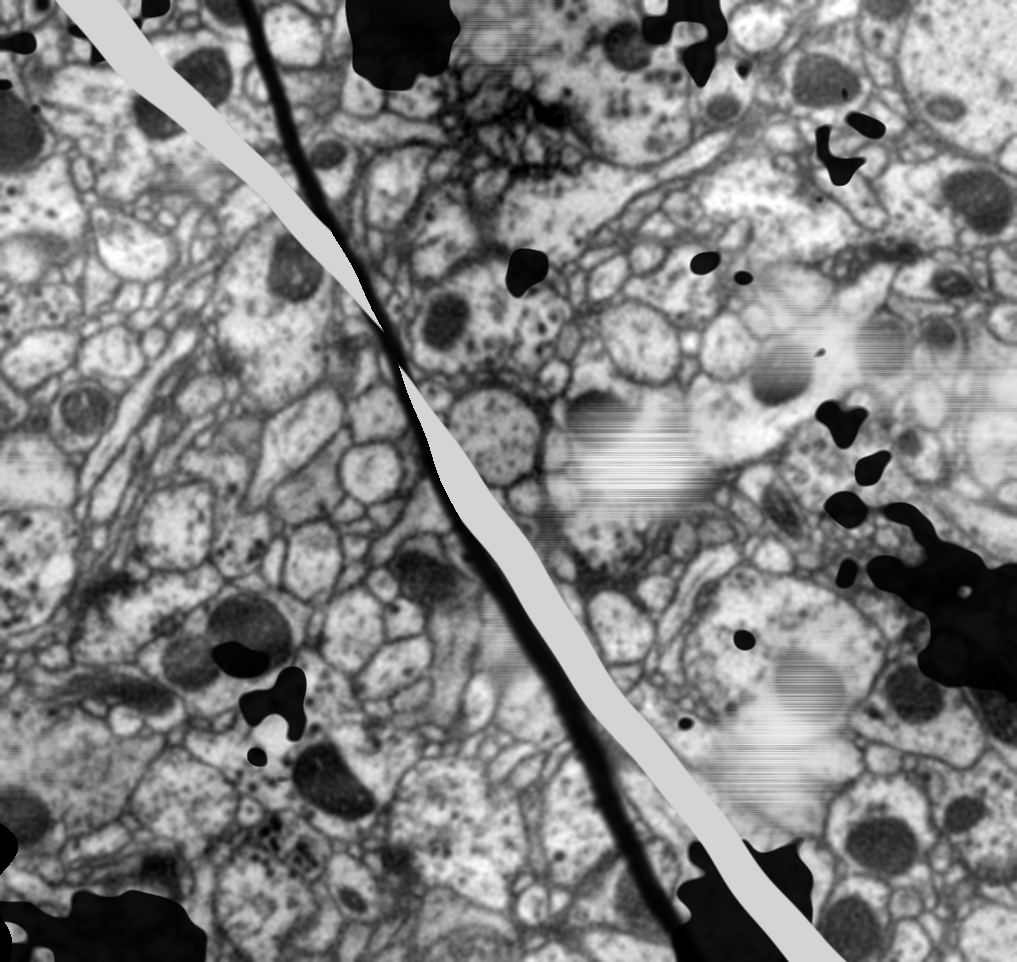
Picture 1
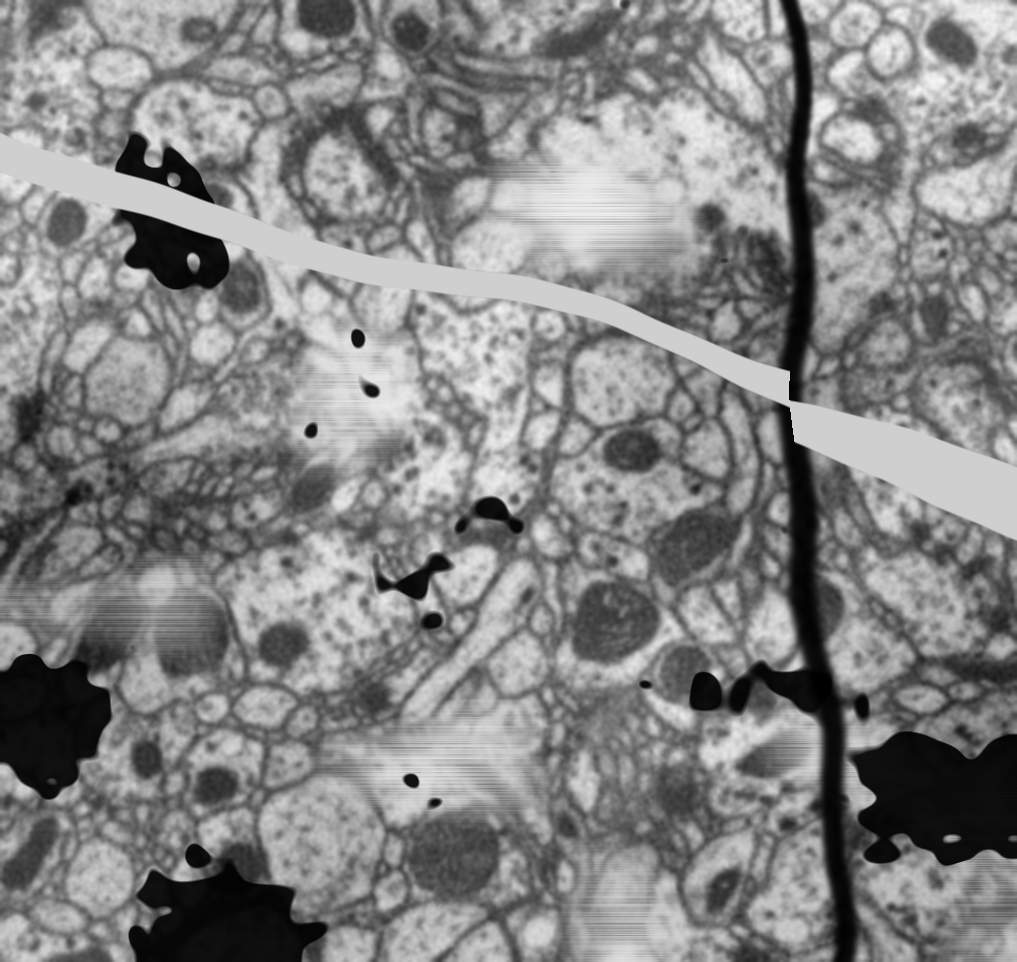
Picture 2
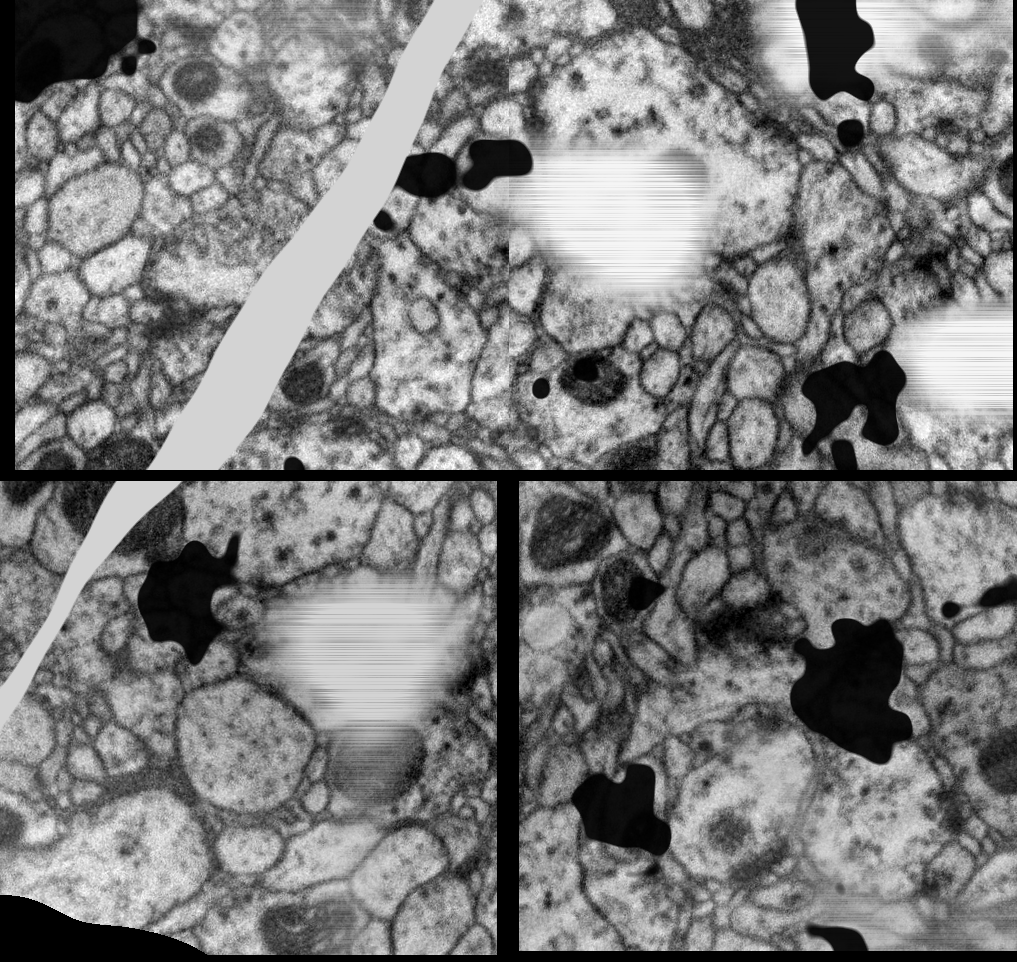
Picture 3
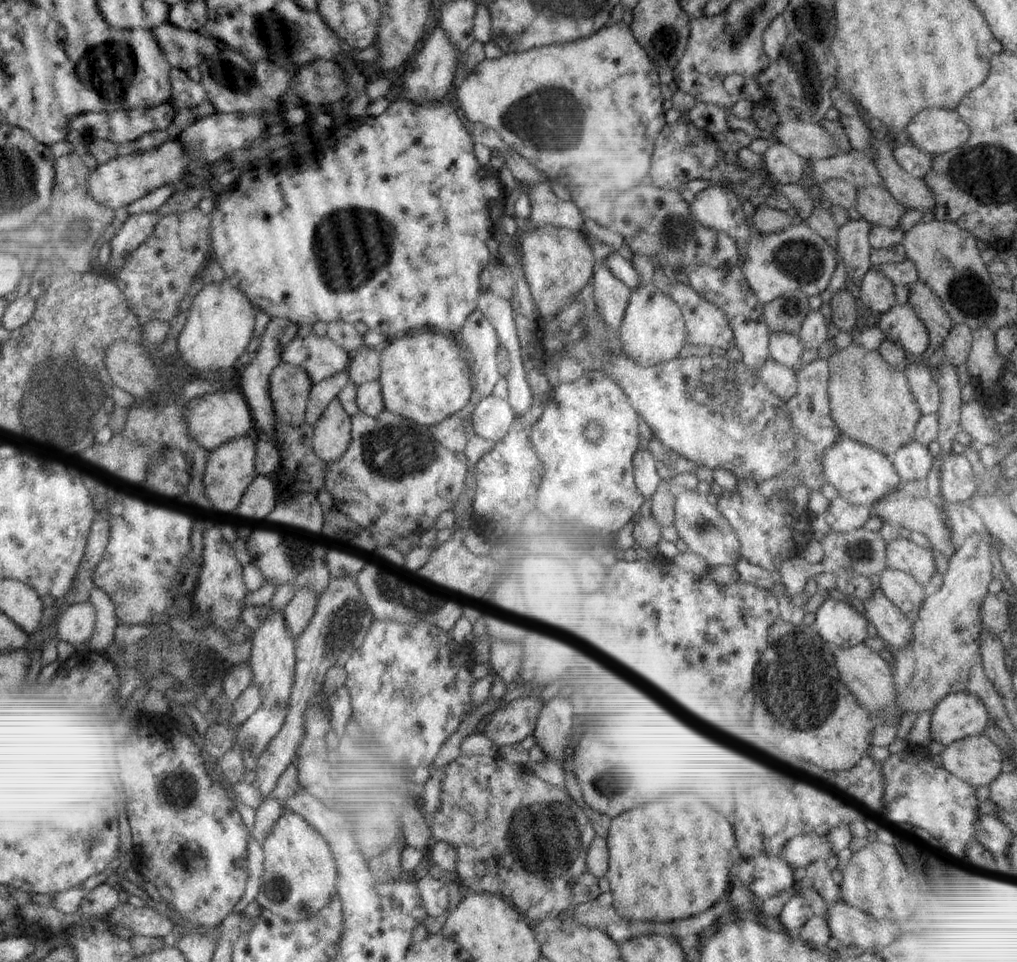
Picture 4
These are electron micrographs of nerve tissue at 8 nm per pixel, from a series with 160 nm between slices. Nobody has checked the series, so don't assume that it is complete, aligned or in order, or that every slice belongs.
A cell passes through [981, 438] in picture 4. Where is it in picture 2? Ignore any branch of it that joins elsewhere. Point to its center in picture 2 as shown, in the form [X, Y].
[92, 335]

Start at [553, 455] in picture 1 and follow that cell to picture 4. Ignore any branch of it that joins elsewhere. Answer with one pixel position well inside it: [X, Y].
[482, 340]

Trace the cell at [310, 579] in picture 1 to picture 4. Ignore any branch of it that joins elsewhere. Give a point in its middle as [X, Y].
[230, 470]

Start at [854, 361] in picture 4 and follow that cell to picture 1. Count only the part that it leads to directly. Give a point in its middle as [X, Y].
[1001, 445]

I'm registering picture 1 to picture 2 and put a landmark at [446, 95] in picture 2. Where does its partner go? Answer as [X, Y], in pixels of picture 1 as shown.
[693, 164]

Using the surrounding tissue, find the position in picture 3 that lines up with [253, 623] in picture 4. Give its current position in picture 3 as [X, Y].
[712, 597]

